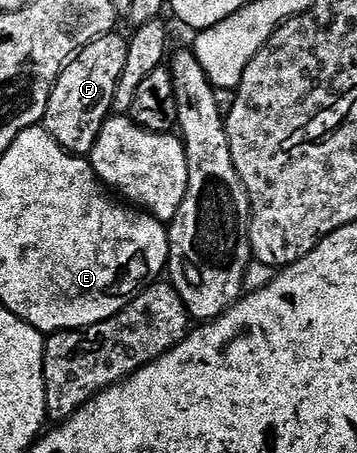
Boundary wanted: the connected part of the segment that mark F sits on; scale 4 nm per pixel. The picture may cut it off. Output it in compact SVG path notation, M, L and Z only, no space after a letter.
M111 32L92 40L73 58L69 64L62 69L56 84L50 93L48 108L46 114L42 117L41 125L46 127L52 140L60 144L70 154L79 156L88 156L98 139L98 133L102 131L102 126L106 119L111 117L112 111L110 105L116 92L116 84L120 80L120 72L124 72L124 60L128 60L127 39L121 38L118 32Z

